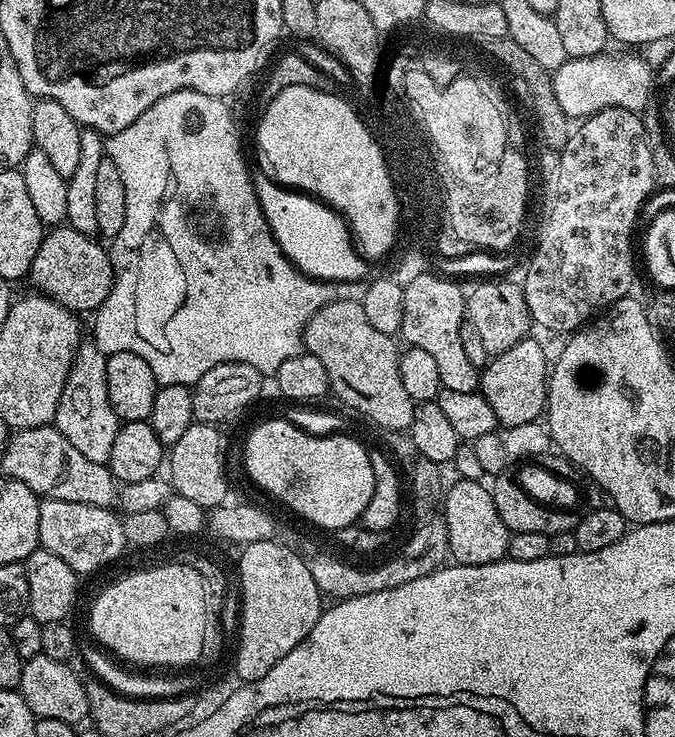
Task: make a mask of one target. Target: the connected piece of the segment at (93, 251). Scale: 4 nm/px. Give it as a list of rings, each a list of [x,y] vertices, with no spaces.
[[[67,226],[53,227],[38,246],[38,254],[34,254],[30,273],[30,281],[36,287],[33,289],[71,312],[95,313],[106,302],[116,277],[109,249],[99,242],[96,236],[87,236]]]

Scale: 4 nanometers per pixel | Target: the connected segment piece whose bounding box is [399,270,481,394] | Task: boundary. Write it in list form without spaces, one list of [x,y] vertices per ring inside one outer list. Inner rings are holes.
[[[432,270],[417,271],[409,284],[403,285],[404,297],[402,298],[402,320],[399,335],[404,336],[405,345],[426,350],[426,354],[434,357],[434,362],[438,366],[438,378],[441,388],[455,390],[461,394],[470,394],[480,387],[481,369],[475,368],[470,363],[470,358],[462,347],[462,326],[466,323],[466,292],[460,289],[455,279],[444,274],[435,276]]]

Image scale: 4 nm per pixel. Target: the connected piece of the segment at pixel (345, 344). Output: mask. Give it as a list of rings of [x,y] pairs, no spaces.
[[[359,299],[331,300],[315,312],[304,327],[304,348],[326,366],[331,395],[373,420],[385,433],[404,432],[412,424],[417,401],[406,394],[400,373],[401,353],[396,352],[395,339],[370,326]]]

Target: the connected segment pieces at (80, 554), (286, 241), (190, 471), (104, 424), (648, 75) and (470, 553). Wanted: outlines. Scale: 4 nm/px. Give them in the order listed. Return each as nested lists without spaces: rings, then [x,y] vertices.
[[[41,499],[38,510],[40,547],[58,554],[77,574],[96,572],[116,560],[126,549],[124,521],[112,508],[86,506],[82,502]]]
[[[261,172],[251,173],[252,183],[256,186],[256,197],[260,199],[264,217],[288,259],[301,272],[325,282],[362,279],[370,264],[360,255],[344,217],[327,204],[299,191],[289,190]]]
[[[193,422],[186,434],[171,444],[166,456],[166,472],[168,468],[167,475],[175,495],[190,498],[190,502],[198,502],[205,510],[221,507],[229,499],[228,476],[224,473],[224,440],[220,430],[214,424]]]
[[[87,343],[77,347],[72,369],[68,372],[66,386],[62,390],[62,398],[58,402],[54,426],[66,438],[66,442],[75,446],[85,458],[107,462],[110,446],[114,446],[114,434],[118,434],[122,421],[112,411],[106,390],[108,357],[96,349],[95,343]]]
[[[601,54],[590,59],[565,59],[564,65],[557,72],[551,73],[554,98],[568,118],[584,118],[589,115],[588,100],[593,109],[625,108],[634,113],[641,113],[649,107],[652,96],[652,68],[643,55],[608,56]]]
[[[460,480],[457,484],[450,483],[442,496],[442,508],[444,504],[444,521],[442,527],[448,533],[448,550],[451,559],[456,564],[469,564],[478,566],[479,564],[492,564],[495,560],[502,560],[508,554],[508,537],[510,535],[508,527],[498,518],[498,506],[494,506],[494,498],[489,485],[479,484],[476,480]]]

